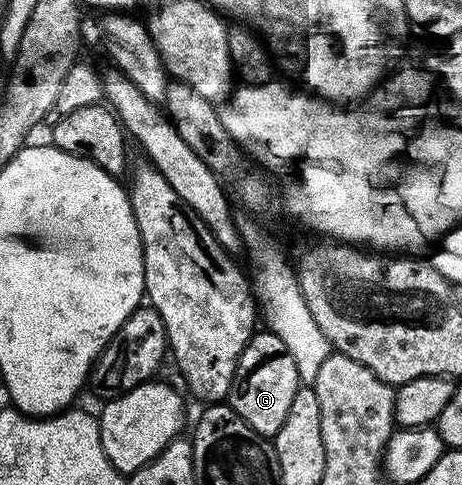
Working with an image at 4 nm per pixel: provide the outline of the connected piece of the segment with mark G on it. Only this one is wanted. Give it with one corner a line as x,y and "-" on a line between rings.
258,331
240,355
228,403
236,411
236,415
240,415
240,419
244,419
248,427
252,427
252,431
273,438
288,416
288,407
292,407
292,399
298,388
300,382
296,363
286,345
275,333

